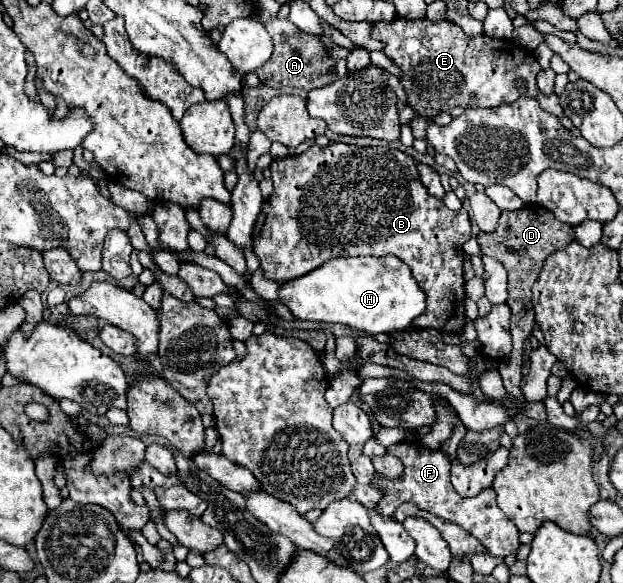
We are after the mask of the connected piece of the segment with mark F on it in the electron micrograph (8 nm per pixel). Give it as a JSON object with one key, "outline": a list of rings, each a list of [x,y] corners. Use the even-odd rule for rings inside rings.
{"outline":[[[404,440],[404,442],[392,444],[390,454],[396,454],[402,460],[404,472],[398,480],[388,480],[388,478],[380,476],[378,472],[374,472],[370,486],[378,488],[382,492],[382,498],[376,504],[378,514],[390,516],[396,512],[396,508],[400,504],[412,502],[420,510],[426,510],[430,514],[436,514],[442,520],[448,520],[448,522],[462,526],[466,532],[476,536],[490,550],[492,556],[504,558],[504,556],[518,550],[520,542],[518,542],[516,526],[512,524],[512,520],[508,520],[508,516],[504,512],[498,510],[494,490],[484,488],[478,496],[472,496],[472,498],[458,496],[450,484],[450,460],[440,450],[430,450],[430,448],[422,446],[420,442]]]}

